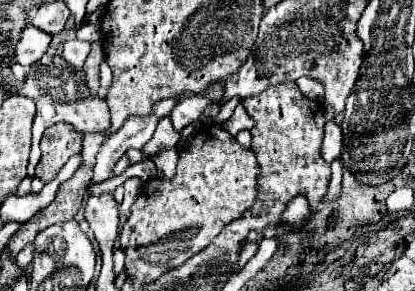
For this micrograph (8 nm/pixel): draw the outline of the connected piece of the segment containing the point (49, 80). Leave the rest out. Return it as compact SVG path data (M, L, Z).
M46 54L38 64L32 66L26 82L22 84L22 94L36 100L36 115L32 125L32 140L40 140L48 126L57 122L72 124L78 132L102 132L110 130L110 112L102 95L90 94L86 86L86 74L70 64L62 56Z

